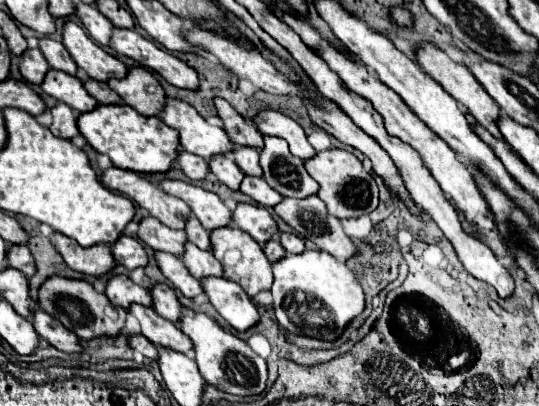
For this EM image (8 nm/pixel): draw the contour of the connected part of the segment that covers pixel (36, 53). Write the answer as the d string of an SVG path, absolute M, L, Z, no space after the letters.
M28 48L22 54L22 62L18 64L18 70L26 82L40 84L44 80L44 74L50 70L50 64L46 62L46 58L38 48Z

